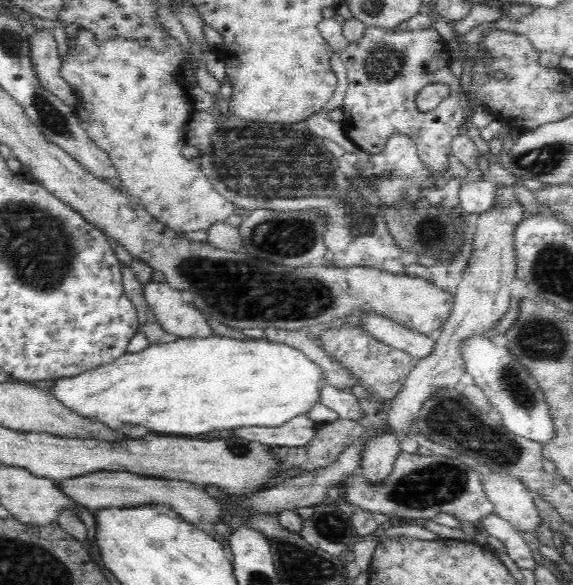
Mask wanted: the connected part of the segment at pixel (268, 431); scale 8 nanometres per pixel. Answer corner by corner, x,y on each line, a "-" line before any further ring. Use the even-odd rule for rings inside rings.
303,415
292,417
278,426
253,425
233,428
227,432
231,437
245,437
263,445
299,447
308,444
317,430
317,422

